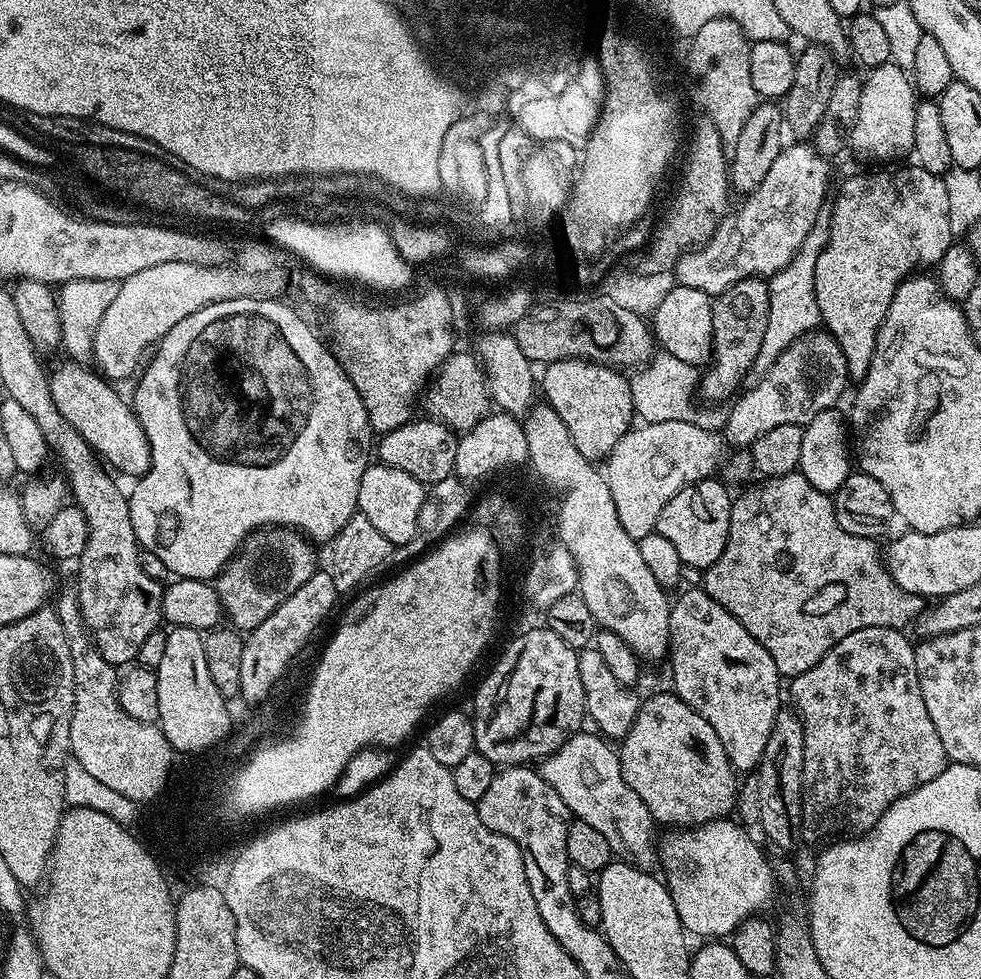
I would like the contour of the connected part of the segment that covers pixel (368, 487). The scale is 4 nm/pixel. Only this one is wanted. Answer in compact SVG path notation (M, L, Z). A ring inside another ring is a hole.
M372 462L362 474L362 482L358 482L356 506L359 515L365 516L392 545L399 546L417 536L418 510L422 510L425 495L425 485L418 478L406 474L406 470Z

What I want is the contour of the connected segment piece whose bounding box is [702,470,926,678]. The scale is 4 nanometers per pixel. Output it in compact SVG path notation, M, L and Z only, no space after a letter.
M797 470L770 476L733 499L730 534L722 558L703 569L702 587L718 606L730 610L774 658L781 677L801 676L814 666L846 634L866 626L907 629L926 607L925 597L902 590L888 572L882 548L870 537L847 533L838 524L833 497L815 489Z

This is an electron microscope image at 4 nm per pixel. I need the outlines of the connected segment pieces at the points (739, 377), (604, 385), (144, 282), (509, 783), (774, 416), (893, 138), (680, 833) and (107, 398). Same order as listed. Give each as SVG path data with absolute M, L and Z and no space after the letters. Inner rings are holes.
M759 276L734 282L734 286L730 286L713 299L712 359L703 369L698 383L699 395L704 395L708 399L705 401L731 401L741 391L745 376L754 366L754 358L758 358L758 350L762 350L762 338L766 334L766 322L769 318L768 280Z
M559 360L543 369L543 399L566 422L578 454L593 462L603 461L618 446L618 438L634 424L632 385L623 371L593 364L591 360Z
M166 262L119 281L114 294L114 302L110 302L110 306L106 306L106 314L102 314L102 322L98 322L98 330L92 343L95 367L109 381L124 380L132 371L135 373L137 371L136 352L142 351L148 343L151 345L154 337L163 336L178 322L182 322L182 318L206 307L207 304L220 305L222 303L220 296L228 296L228 276L224 276L224 280L220 280L220 272L196 272L198 267L198 265L190 265L186 262Z
M504 766L497 771L490 782L486 794L478 802L478 811L482 822L498 834L510 838L520 848L526 866L526 882L530 882L530 894L534 894L534 902L538 906L538 914L542 914L542 922L546 922L546 930L552 928L552 912L556 912L556 872L568 872L570 867L566 854L566 830L570 813L568 807L554 794L554 790L532 766Z
M827 330L807 332L777 358L758 386L747 389L731 405L722 433L730 443L740 444L736 446L750 446L766 430L774 430L779 424L805 426L816 414L835 409L847 384L850 377L842 346Z
M889 62L871 69L863 79L862 96L859 99L858 120L850 138L852 150L876 160L890 160L909 155L914 142L914 122L918 96L907 74Z
M721 818L719 820L711 820L709 824L698 824L694 830L668 830L664 837L661 835L658 840L658 864L662 871L663 879L668 885L668 891L672 893L674 898L674 906L678 910L678 918L682 922L685 933L691 934L693 937L704 936L700 938L728 938L735 932L736 927L744 923L746 920L752 919L754 916L767 913L767 908L771 906L772 899L778 893L778 885L776 882L776 874L773 865L768 864L768 860L764 857L762 849L756 845L756 840L743 828L740 824L735 824L732 818Z
M67 358L61 360L56 369L51 369L48 377L50 394L54 398L54 406L58 406L58 414L62 414L62 418L66 418L66 422L70 422L78 434L82 434L85 442L109 469L117 468L131 478L143 476L152 464L152 455L131 403L125 397L123 400L112 389L115 387L88 364L79 364Z

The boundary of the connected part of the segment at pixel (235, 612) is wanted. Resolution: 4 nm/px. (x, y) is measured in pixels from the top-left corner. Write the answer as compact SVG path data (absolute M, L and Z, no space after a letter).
M269 526L255 529L214 581L227 623L247 634L266 622L266 618L270 618L270 614L274 614L298 586L310 582L318 570L315 550L313 541L295 528Z

